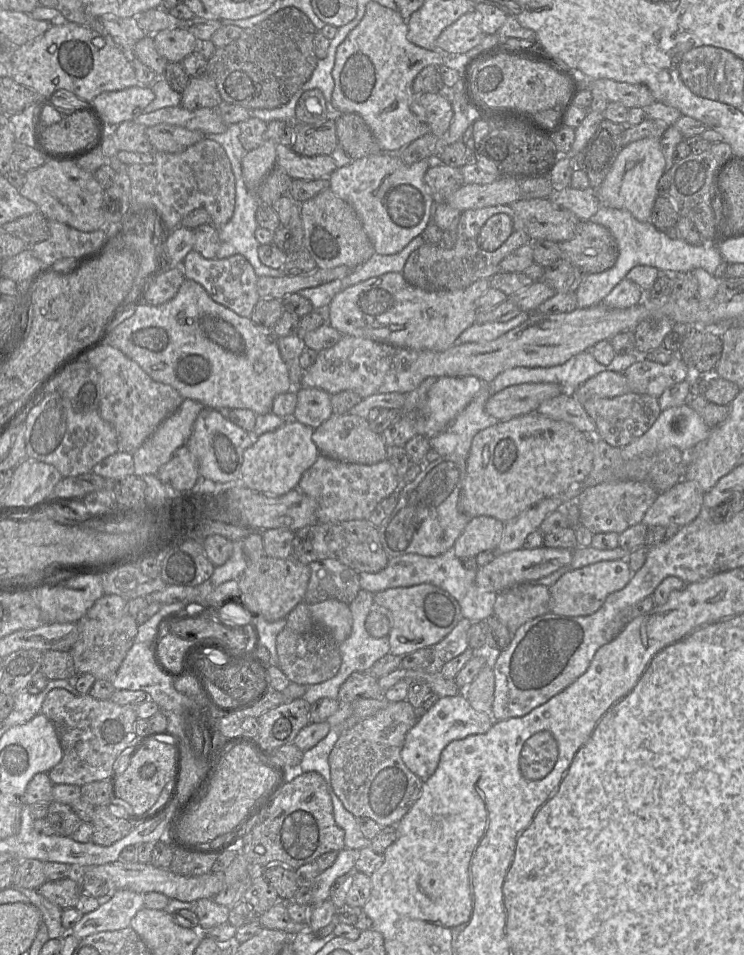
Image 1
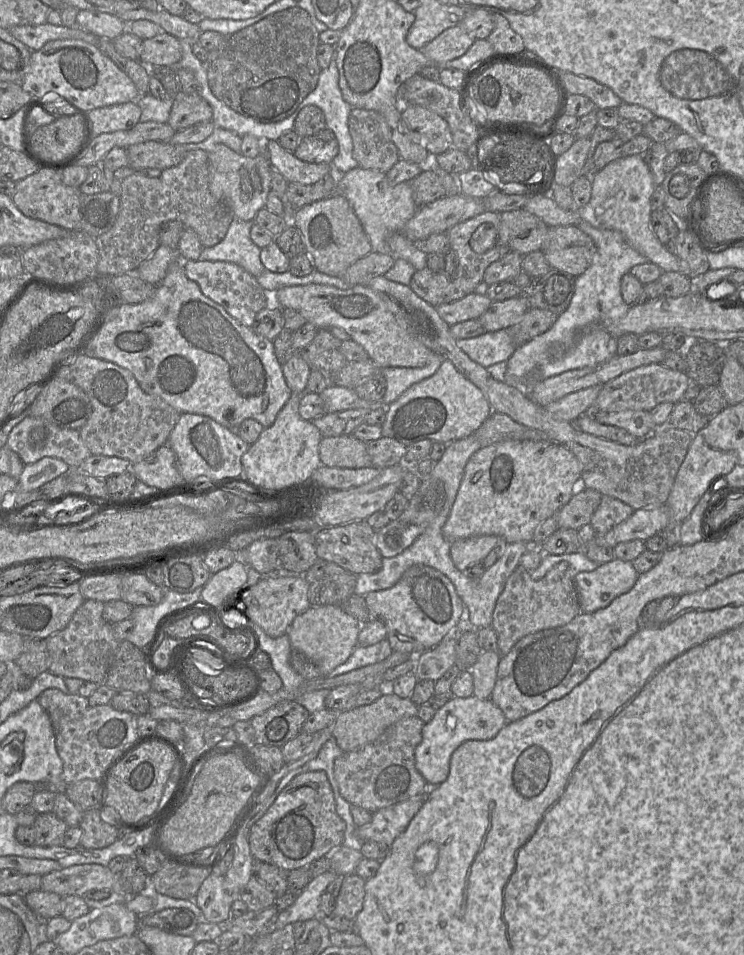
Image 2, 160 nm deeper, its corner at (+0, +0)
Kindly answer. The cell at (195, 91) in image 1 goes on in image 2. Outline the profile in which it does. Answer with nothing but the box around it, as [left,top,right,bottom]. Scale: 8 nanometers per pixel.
[167,92,212,132]

